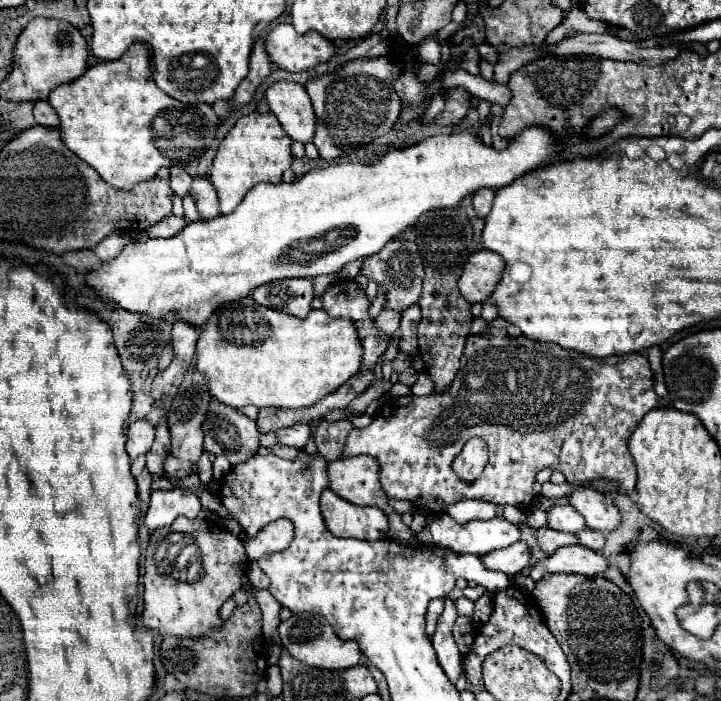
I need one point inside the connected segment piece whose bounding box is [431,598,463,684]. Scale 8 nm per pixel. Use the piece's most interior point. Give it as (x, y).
(449, 656)

